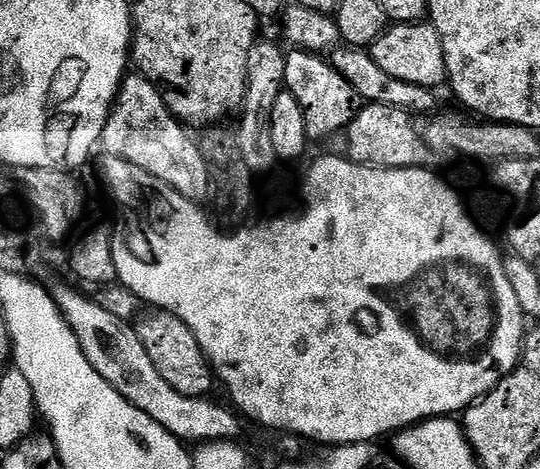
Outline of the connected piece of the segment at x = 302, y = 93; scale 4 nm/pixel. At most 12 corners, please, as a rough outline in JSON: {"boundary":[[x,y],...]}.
{"boundary":[[287,54],[307,137],[342,135],[361,99],[326,57]]}

